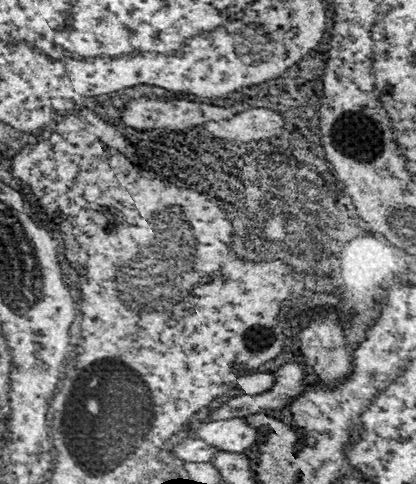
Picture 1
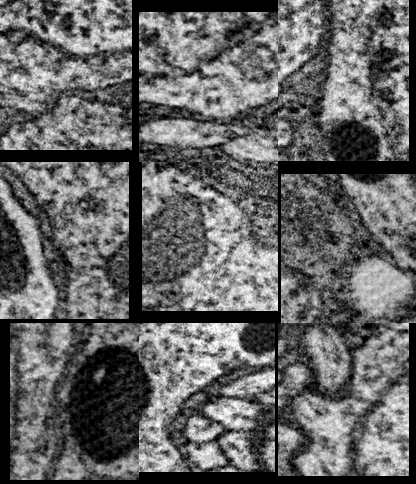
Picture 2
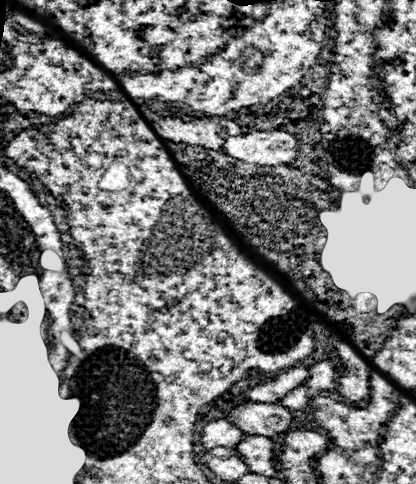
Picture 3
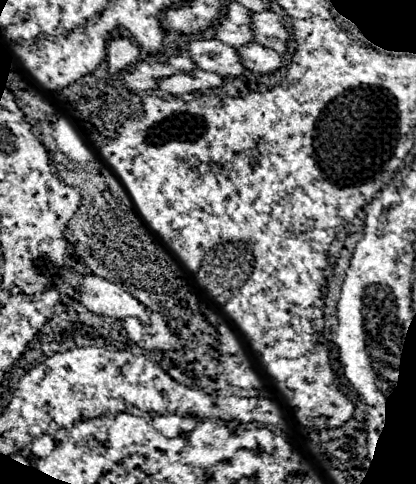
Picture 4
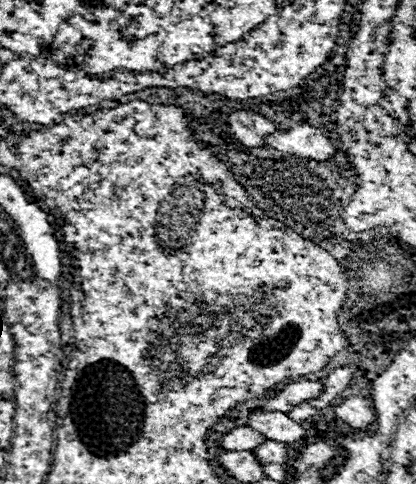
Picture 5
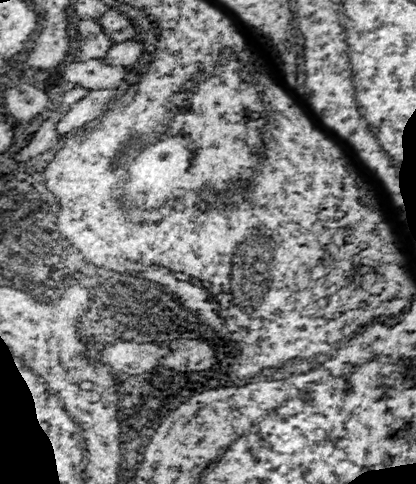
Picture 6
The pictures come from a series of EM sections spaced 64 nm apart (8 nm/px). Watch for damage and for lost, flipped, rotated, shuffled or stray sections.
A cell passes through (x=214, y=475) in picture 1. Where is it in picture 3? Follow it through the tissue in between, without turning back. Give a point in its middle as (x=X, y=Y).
(x=222, y=461)

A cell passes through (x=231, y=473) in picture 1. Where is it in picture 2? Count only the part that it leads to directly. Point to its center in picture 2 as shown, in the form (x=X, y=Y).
(x=239, y=449)

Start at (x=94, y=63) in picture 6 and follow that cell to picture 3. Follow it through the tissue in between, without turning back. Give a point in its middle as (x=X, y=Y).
(x=252, y=420)

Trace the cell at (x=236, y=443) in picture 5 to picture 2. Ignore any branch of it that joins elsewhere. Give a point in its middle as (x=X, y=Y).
(x=197, y=430)

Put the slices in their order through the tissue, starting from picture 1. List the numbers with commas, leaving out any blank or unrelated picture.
1, 2, 3, 4, 5, 6

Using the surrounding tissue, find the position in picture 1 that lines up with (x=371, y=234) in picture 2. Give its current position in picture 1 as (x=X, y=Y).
(x=364, y=214)

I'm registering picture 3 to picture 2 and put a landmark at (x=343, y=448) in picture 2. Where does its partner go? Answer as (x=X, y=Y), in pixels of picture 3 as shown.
(x=359, y=448)

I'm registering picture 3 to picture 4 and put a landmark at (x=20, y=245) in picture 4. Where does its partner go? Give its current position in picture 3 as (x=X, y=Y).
(x=380, y=164)

